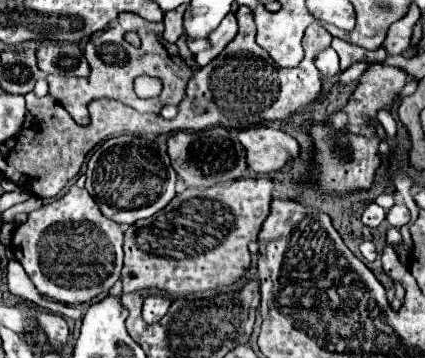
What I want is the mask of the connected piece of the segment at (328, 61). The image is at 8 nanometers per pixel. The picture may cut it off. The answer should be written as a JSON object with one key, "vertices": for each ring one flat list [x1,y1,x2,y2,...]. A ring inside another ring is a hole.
{"vertices":[[328,47,326,51,322,51,320,55,316,55,316,65,320,67,322,77,334,77,340,73,340,65,338,65,338,55,332,47]]}

